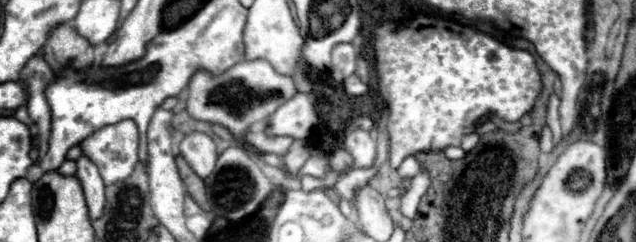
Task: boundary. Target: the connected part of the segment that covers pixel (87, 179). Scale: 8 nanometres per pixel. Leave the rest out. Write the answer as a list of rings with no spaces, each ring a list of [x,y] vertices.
[[[80,157],[76,163],[78,163],[76,177],[80,179],[80,183],[84,187],[86,203],[88,203],[88,209],[90,209],[90,219],[100,219],[102,213],[104,213],[104,205],[106,205],[104,181],[98,173],[98,167],[94,167],[94,163],[90,163],[90,159]]]

